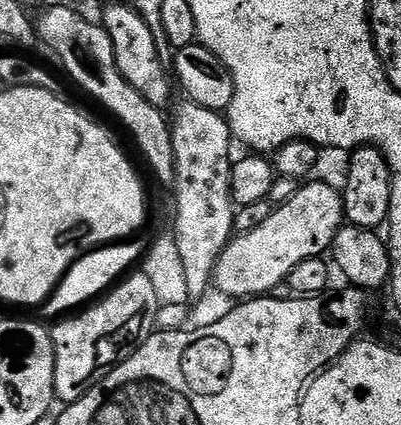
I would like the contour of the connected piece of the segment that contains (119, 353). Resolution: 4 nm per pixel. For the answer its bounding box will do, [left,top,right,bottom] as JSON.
[52,274,159,405]

